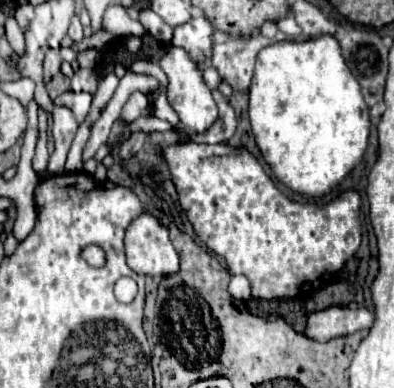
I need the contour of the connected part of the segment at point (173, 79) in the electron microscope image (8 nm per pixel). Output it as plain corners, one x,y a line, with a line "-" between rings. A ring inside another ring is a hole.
170,47
166,51
166,55
160,59
160,69
166,73
168,77
168,87
166,87
166,97
170,101
170,105
174,107
174,111
180,117
180,129
182,131
206,131
218,117
218,107
216,101
210,93
210,89
204,83
202,71
204,71
204,63
202,61
194,61
186,49
182,47

